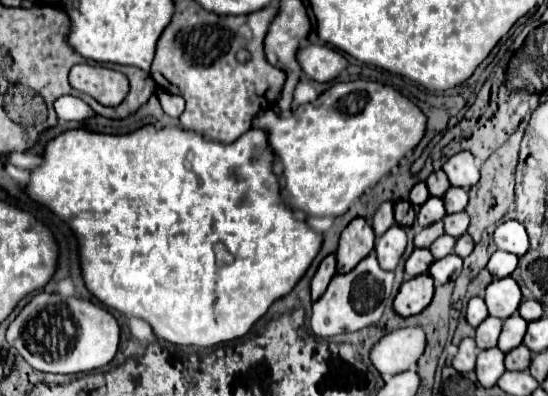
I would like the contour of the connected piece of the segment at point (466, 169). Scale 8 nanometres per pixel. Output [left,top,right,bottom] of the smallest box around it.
[442,150,480,188]

